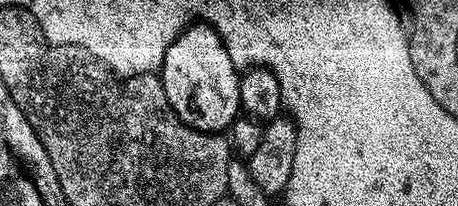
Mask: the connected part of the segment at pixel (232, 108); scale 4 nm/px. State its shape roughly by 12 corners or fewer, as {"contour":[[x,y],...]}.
{"contour":[[193,23],[158,71],[178,119],[223,134],[240,73],[211,25]]}

